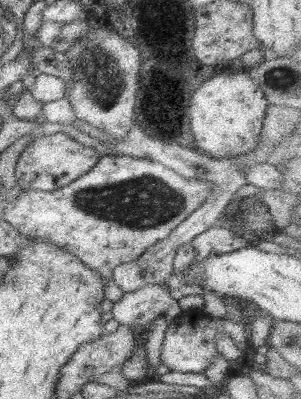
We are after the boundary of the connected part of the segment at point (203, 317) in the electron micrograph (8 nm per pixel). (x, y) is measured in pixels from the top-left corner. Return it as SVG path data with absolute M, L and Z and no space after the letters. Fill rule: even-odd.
M202 309L182 311L165 330L161 346L161 363L172 372L204 373L214 364L219 355L214 347L216 334L218 332L236 334L236 330L238 330L238 324L234 320L212 318Z

